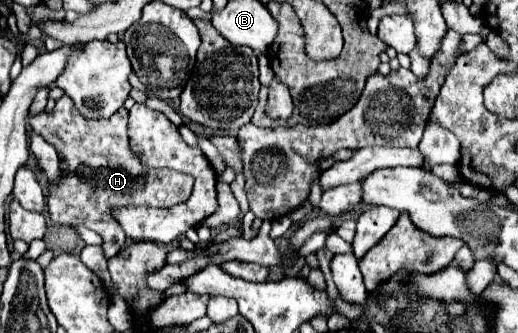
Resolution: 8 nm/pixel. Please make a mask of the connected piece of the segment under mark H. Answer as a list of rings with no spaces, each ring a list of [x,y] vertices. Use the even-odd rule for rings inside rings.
[[[63,95],[51,113],[41,111],[39,115],[31,115],[27,123],[33,131],[37,131],[43,139],[47,139],[55,149],[63,155],[69,173],[59,179],[57,185],[49,187],[49,217],[55,223],[65,225],[85,225],[103,237],[105,257],[111,259],[123,247],[125,235],[119,223],[111,219],[111,205],[135,203],[147,207],[173,207],[189,199],[193,189],[193,177],[159,169],[151,171],[143,167],[139,159],[135,159],[129,139],[127,139],[127,109],[121,107],[109,119],[85,119],[73,105],[73,101]]]

